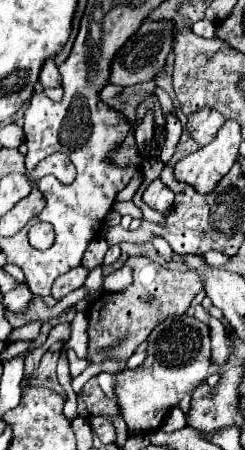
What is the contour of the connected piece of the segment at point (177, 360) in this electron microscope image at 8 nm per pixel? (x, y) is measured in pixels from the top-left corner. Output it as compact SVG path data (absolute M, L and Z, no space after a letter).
M167 316L153 328L147 338L147 358L135 370L117 372L115 392L119 396L119 412L127 422L129 434L143 434L157 430L165 412L181 408L183 414L191 410L191 394L207 378L209 368L209 326L195 316Z

